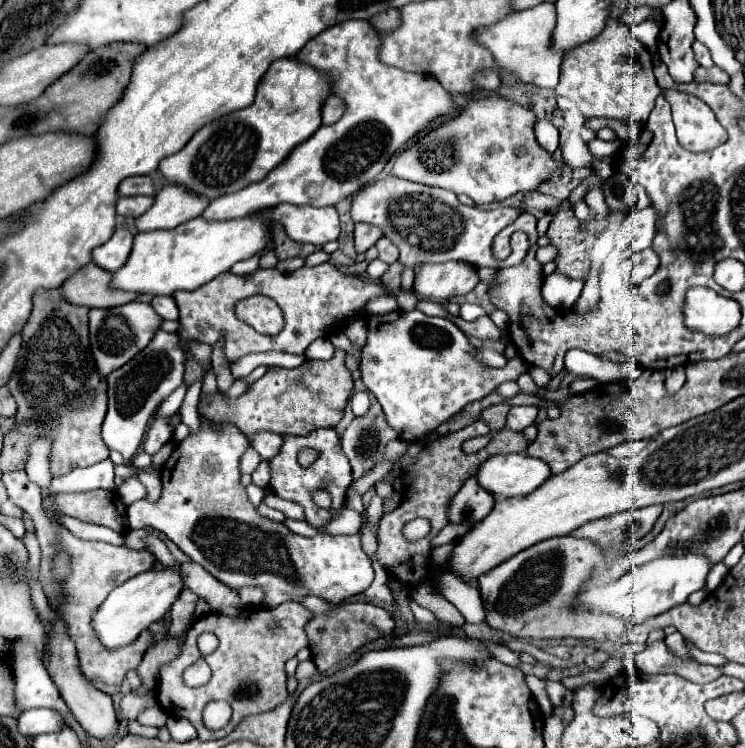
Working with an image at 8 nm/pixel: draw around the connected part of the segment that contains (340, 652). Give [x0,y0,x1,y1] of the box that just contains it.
[306,602,394,672]

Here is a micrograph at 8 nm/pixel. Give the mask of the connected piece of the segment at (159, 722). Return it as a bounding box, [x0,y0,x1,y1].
[138,704,168,728]

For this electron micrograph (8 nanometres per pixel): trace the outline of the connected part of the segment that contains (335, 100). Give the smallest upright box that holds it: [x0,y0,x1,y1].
[322,96,344,126]

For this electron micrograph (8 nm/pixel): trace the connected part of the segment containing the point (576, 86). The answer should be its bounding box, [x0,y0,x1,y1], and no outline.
[556,18,662,126]

